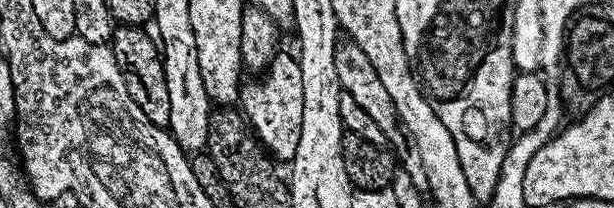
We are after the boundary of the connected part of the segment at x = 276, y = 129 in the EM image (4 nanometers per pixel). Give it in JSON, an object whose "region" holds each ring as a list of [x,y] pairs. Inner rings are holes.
{"region":[[[279,51],[268,69],[258,77],[261,77],[258,81],[246,80],[240,86],[240,112],[251,126],[258,142],[278,162],[292,162],[296,147],[299,146],[303,118],[303,82],[298,58],[293,53],[291,55]]]}

